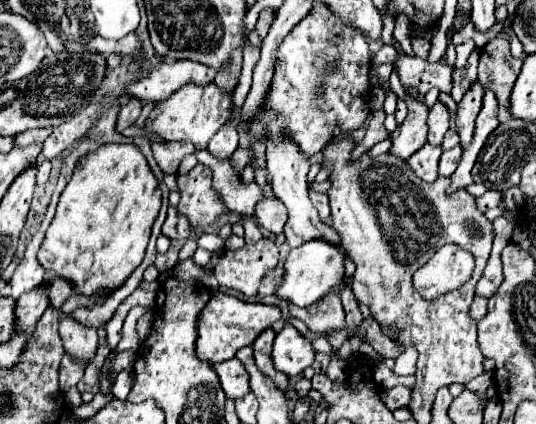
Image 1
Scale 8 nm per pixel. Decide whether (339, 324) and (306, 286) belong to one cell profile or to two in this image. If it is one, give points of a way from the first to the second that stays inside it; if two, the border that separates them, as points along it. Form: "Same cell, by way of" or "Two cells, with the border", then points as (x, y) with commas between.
Two cells, with the border (290, 305), (301, 308), (309, 307), (330, 293)

